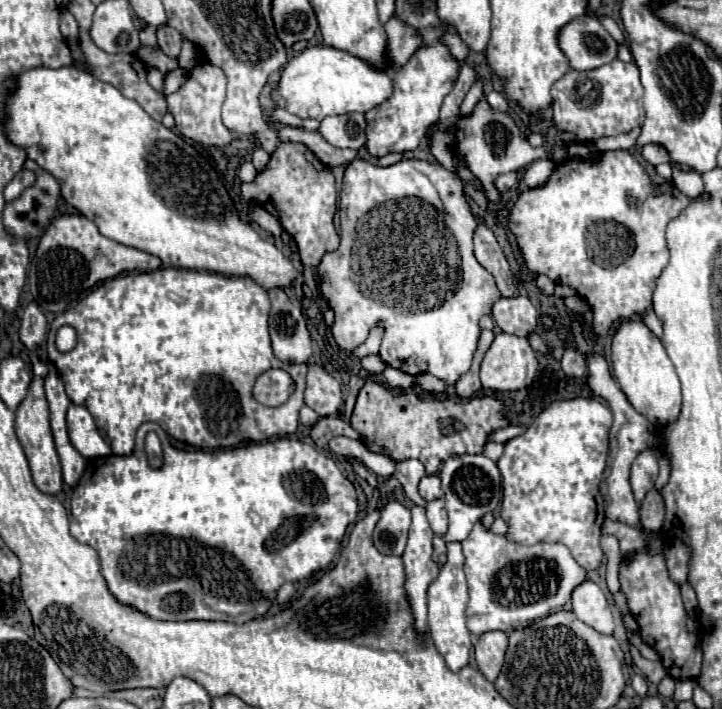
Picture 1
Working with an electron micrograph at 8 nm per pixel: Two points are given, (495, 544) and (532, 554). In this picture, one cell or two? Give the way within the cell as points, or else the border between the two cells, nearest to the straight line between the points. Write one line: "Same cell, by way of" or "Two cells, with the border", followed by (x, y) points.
Same cell, by way of (513, 555)

